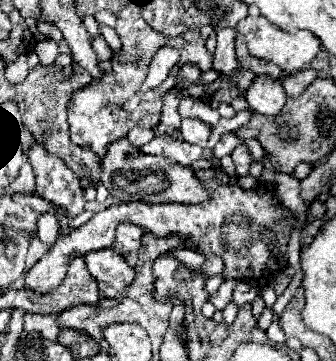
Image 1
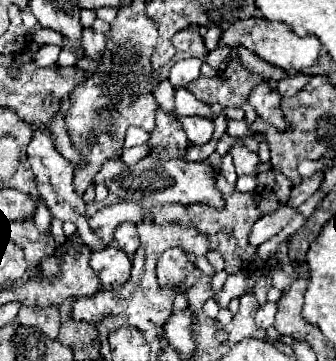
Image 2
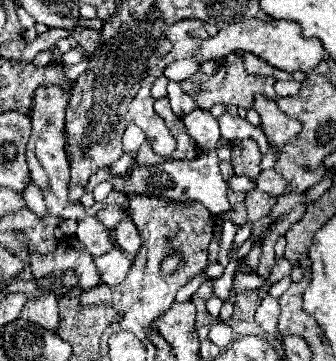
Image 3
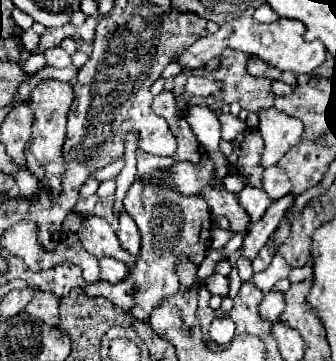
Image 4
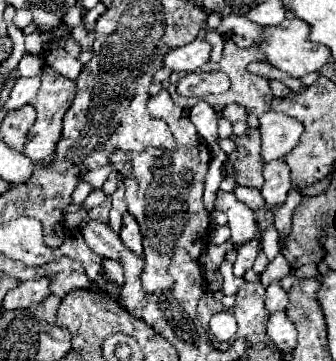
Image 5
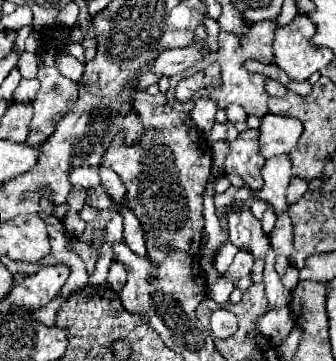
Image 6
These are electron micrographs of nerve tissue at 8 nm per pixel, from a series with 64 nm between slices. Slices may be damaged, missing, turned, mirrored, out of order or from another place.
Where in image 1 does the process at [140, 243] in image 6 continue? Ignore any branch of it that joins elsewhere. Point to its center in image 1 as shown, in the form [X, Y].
[128, 237]

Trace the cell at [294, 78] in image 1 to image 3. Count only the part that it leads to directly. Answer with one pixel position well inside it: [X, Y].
[283, 89]

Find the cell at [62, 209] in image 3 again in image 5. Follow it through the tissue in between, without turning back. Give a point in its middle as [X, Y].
[56, 93]

